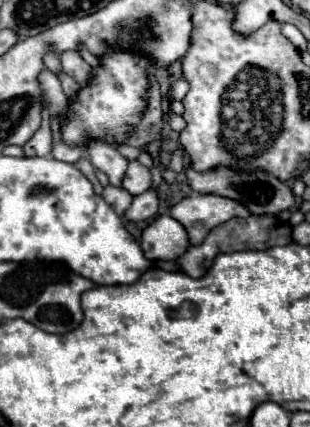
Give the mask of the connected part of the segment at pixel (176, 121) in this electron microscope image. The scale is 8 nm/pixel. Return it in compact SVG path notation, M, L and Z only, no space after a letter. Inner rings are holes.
M168 93L167 98L169 102L169 110L168 110L169 124L173 130L181 132L186 127L186 122L181 115L172 114L171 110L172 97L170 93Z

